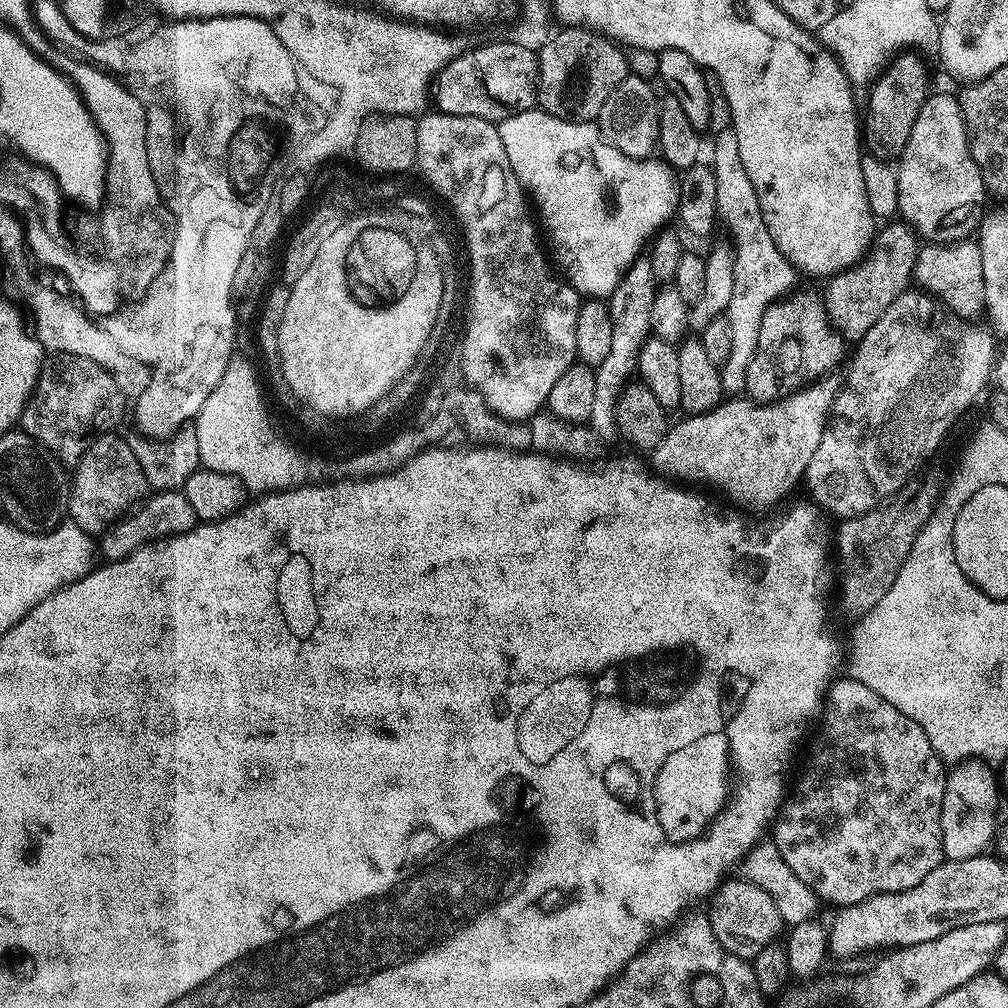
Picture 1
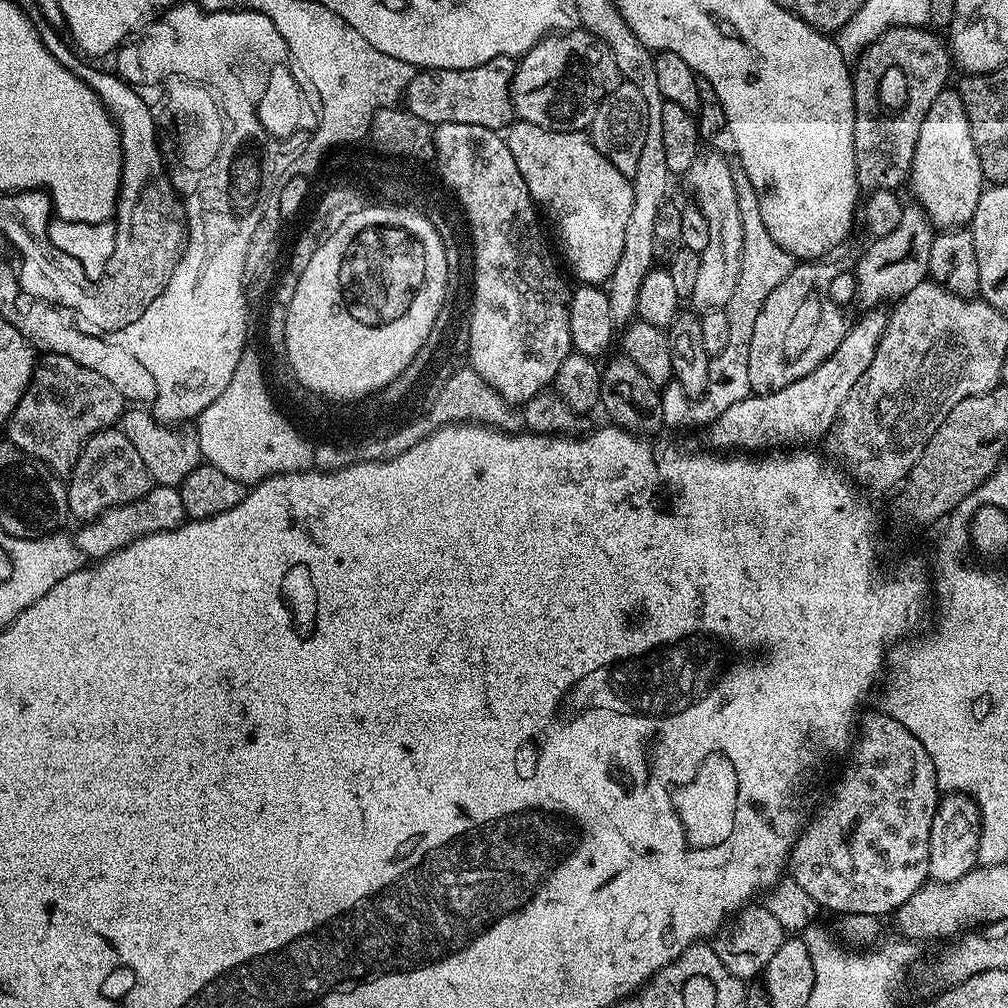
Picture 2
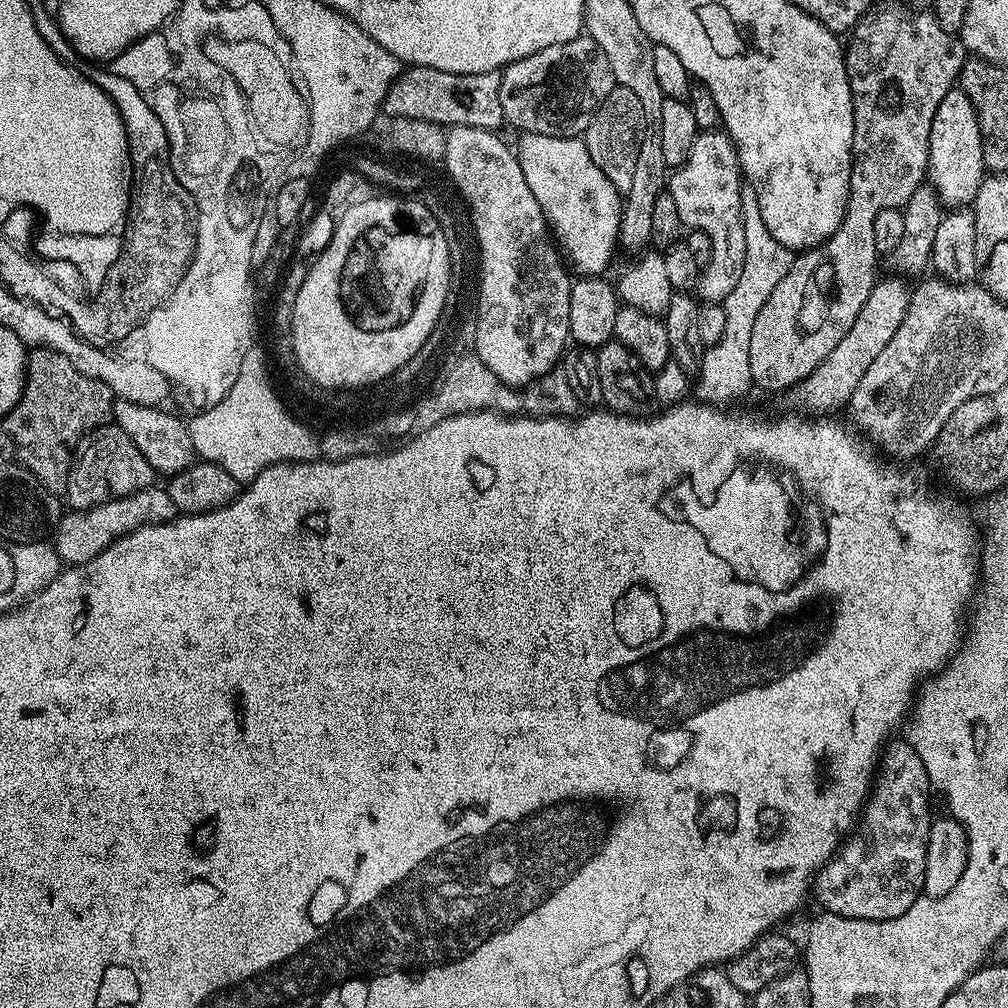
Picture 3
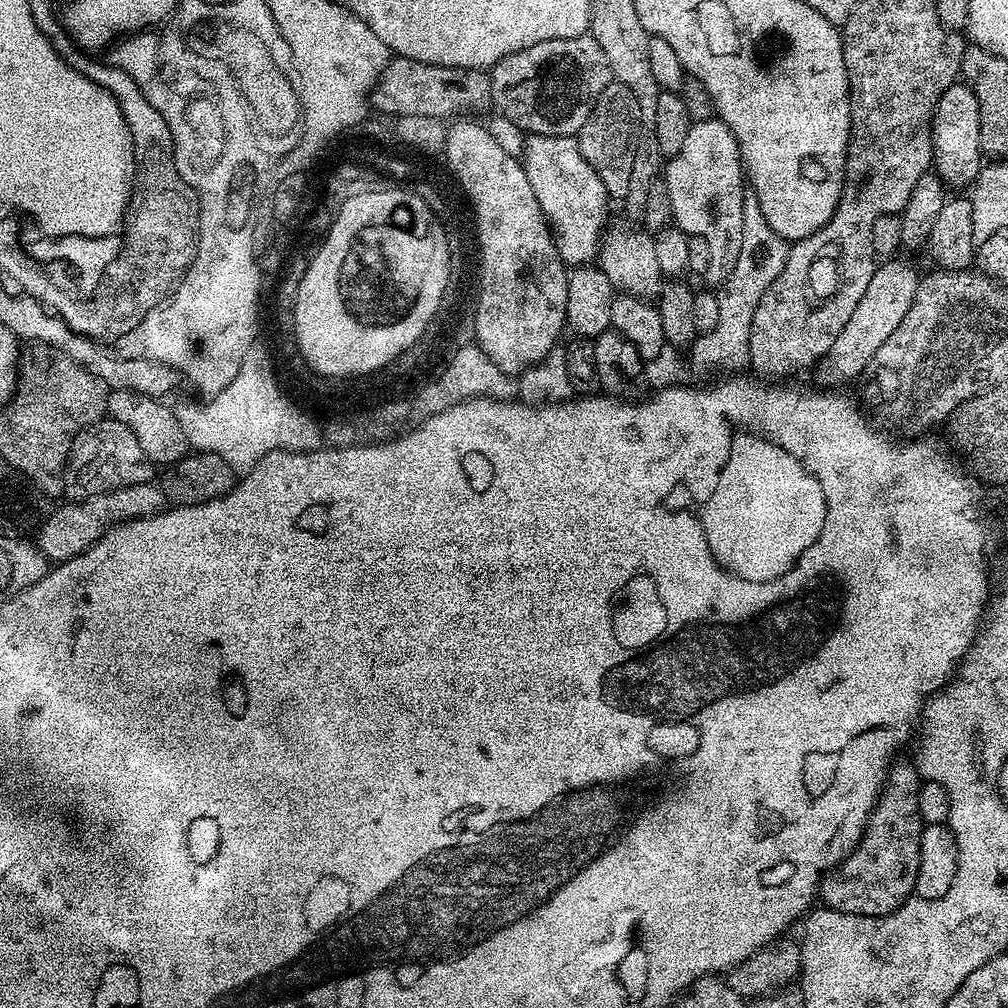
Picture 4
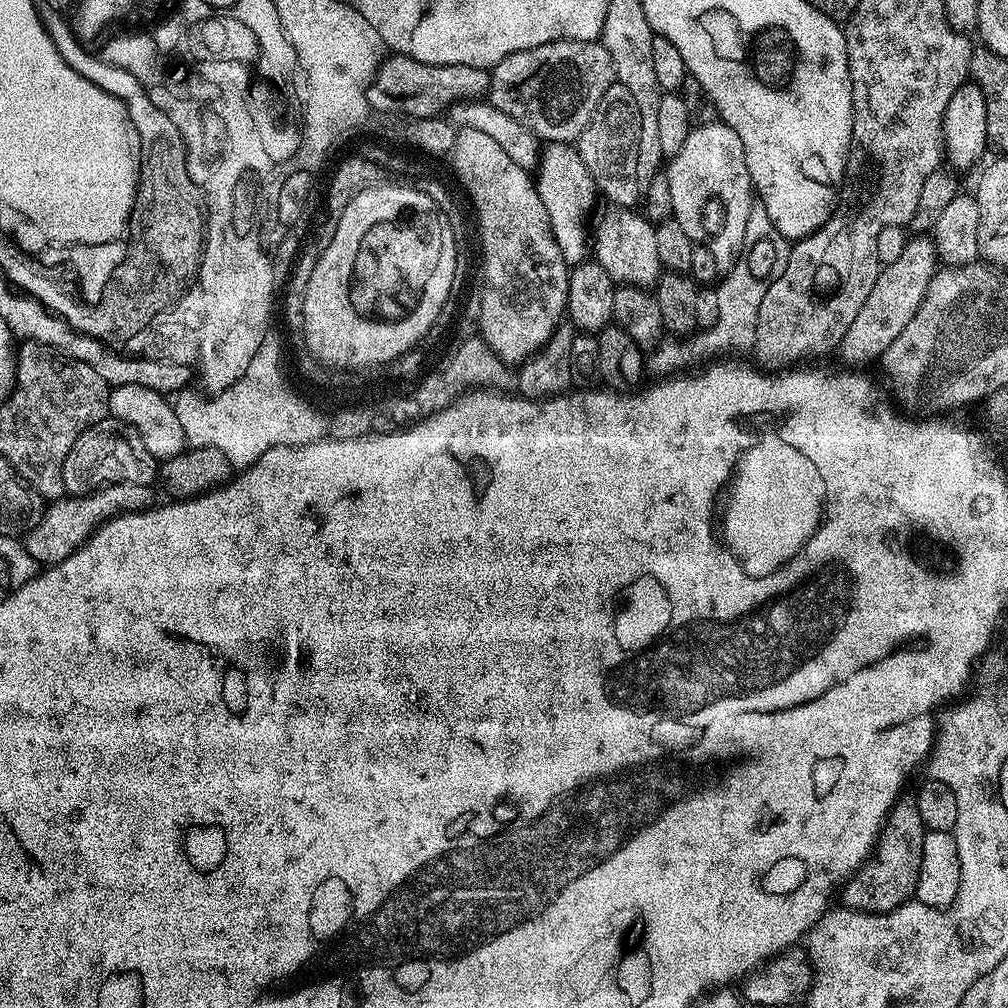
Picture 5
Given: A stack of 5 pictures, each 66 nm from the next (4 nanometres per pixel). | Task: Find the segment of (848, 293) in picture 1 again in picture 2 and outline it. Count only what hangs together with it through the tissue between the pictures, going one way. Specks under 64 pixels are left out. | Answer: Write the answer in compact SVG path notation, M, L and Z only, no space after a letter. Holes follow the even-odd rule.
M914 202L905 205L898 228L884 237L874 238L856 264L858 296L865 307L874 308L882 300L895 302L925 283L928 276L930 247L936 237L936 230L928 216Z

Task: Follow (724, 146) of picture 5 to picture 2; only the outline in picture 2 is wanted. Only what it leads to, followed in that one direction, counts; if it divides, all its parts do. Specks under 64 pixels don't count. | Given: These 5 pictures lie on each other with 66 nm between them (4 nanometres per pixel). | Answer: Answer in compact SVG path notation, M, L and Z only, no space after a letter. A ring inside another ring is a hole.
M706 152L697 155L696 160L693 161L686 173L689 190L696 192L695 207L702 210L702 214L708 219L708 225L710 226L710 242L707 244L706 250L700 253L698 279L696 285L694 285L694 294L690 298L691 307L700 314L727 309L730 298L734 294L734 286L738 286L738 274L744 261L742 218L738 214L738 194L734 194L733 167L729 167L727 162L718 153Z

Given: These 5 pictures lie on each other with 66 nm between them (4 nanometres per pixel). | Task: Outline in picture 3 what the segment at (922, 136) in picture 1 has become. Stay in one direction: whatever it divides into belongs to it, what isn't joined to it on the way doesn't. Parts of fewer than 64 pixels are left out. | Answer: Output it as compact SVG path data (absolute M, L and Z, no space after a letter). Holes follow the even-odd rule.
M954 86L946 94L946 98L938 102L938 110L934 110L934 122L930 126L928 139L927 179L941 205L955 210L975 201L985 175L982 138L974 106L963 90Z

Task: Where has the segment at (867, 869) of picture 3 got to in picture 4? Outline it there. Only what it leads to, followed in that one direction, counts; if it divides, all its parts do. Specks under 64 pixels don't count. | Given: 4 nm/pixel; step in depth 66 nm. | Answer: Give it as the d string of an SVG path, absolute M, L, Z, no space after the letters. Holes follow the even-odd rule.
M893 763L886 777L884 791L876 801L876 809L872 811L868 825L864 828L864 837L860 839L860 844L839 868L821 879L818 896L827 907L859 916L890 916L899 913L899 908L903 909L909 903L916 890L922 834L926 827L926 820L920 817L920 784L922 785L922 776L915 763Z

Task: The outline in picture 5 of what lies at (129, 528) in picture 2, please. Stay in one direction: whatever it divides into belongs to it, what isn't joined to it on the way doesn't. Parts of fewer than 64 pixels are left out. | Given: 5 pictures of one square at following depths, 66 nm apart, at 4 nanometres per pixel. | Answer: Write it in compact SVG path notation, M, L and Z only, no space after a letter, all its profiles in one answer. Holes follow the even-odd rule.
M118 482L97 492L90 492L87 496L65 495L59 500L53 500L43 509L36 525L29 528L23 537L23 555L35 561L40 566L51 566L62 562L74 549L87 542L100 525L113 520L126 512L144 512L153 507L153 489L147 484L132 482Z

